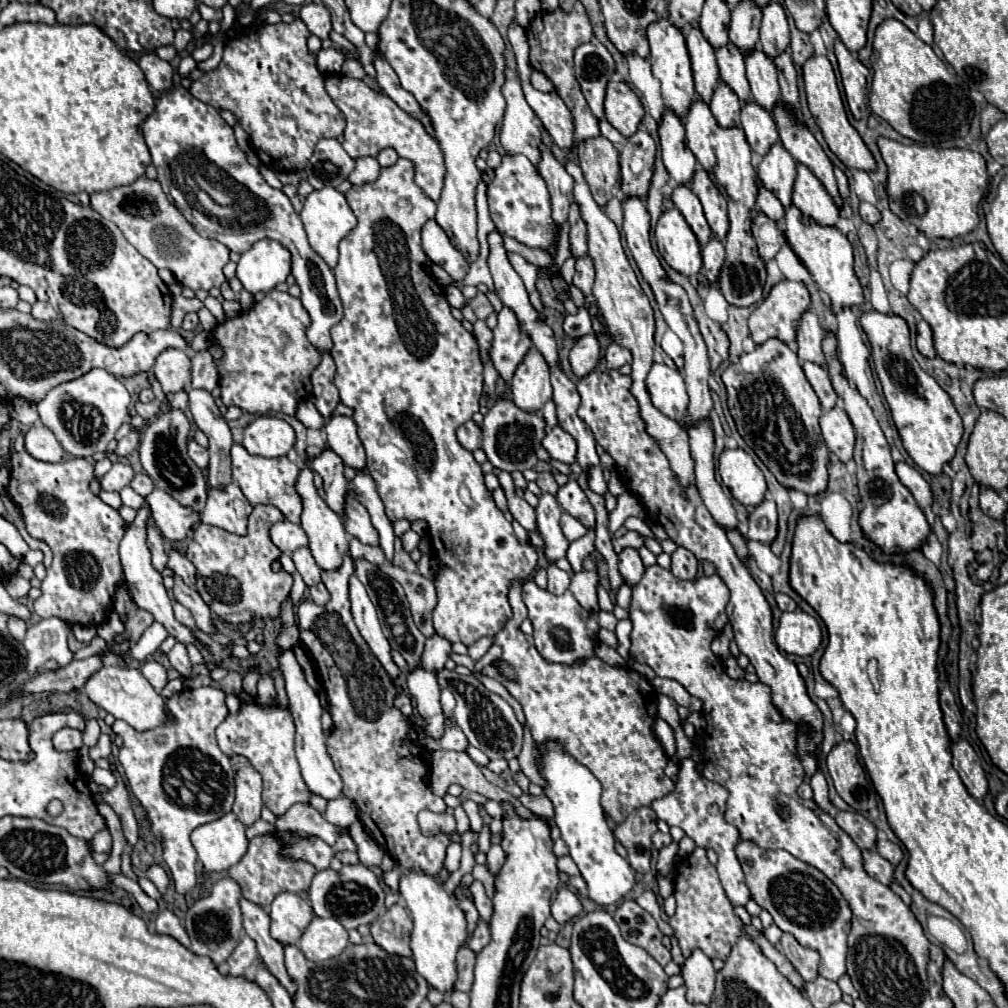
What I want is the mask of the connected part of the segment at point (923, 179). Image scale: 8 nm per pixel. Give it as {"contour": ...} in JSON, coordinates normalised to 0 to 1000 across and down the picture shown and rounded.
{"contour":[[[873,136],[873,152],[881,164],[883,207],[897,221],[909,223],[921,237],[950,235],[970,225],[970,201],[980,186],[978,160],[962,148],[929,148],[915,144],[895,144]]]}

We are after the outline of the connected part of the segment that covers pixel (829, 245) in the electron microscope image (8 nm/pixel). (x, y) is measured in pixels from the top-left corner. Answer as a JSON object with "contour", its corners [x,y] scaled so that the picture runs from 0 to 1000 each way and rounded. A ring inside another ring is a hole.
{"contour":[[[784,203],[780,205],[780,213],[778,213],[778,231],[784,245],[790,249],[790,253],[794,253],[806,277],[812,281],[815,289],[823,293],[825,309],[831,309],[835,305],[855,303],[857,293],[855,293],[853,279],[847,271],[847,249],[835,229],[831,229],[829,225],[815,225],[808,221],[808,217],[800,217],[796,209],[792,209],[792,205]]]}

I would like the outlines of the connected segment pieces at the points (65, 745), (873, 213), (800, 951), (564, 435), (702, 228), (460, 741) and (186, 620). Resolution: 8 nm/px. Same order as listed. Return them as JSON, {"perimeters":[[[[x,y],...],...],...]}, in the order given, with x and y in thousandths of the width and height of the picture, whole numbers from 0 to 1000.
{"perimeters":[[[[63,721],[60,723],[54,731],[52,731],[52,737],[58,745],[69,745],[69,743],[79,743],[81,741],[81,727],[75,725],[75,723],[69,723],[69,721]]],[[[853,201],[853,215],[861,223],[869,223],[871,217],[873,217],[873,209],[867,203],[863,203],[863,201]]],[[[780,928],[778,936],[780,939],[776,939],[776,945],[788,955],[788,959],[792,961],[792,965],[798,969],[798,973],[808,973],[812,969],[812,955],[813,955],[813,947],[812,943],[804,941],[804,939],[796,939],[788,928]]],[[[556,422],[548,424],[548,428],[540,434],[538,441],[544,445],[546,453],[552,457],[558,457],[563,461],[567,461],[571,457],[571,438]]],[[[671,184],[669,191],[667,191],[667,199],[673,205],[673,209],[679,213],[683,223],[687,225],[688,233],[692,235],[692,241],[700,243],[704,233],[706,233],[706,229],[704,229],[702,219],[698,215],[698,207],[696,207],[694,197],[685,189],[685,186],[673,186]]],[[[442,715],[442,727],[437,735],[433,735],[433,737],[425,735],[425,743],[437,743],[437,745],[444,745],[444,743],[462,745],[462,741],[464,741],[464,735],[462,735],[460,727],[448,715]]],[[[177,596],[173,598],[173,612],[175,612],[179,618],[183,618],[185,622],[192,624],[192,612],[190,612],[190,608],[188,608],[183,600],[179,600]]]]}

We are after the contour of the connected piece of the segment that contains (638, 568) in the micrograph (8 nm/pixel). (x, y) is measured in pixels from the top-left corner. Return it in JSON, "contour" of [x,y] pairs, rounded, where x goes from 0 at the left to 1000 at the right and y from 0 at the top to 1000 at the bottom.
{"contour":[[[619,543],[615,549],[613,549],[613,555],[615,555],[615,568],[619,572],[619,578],[627,582],[639,569],[640,562],[633,551],[633,545],[629,543]]]}

